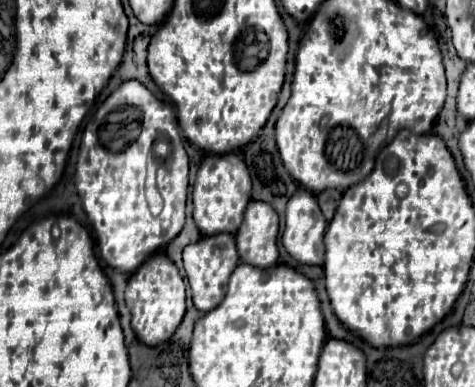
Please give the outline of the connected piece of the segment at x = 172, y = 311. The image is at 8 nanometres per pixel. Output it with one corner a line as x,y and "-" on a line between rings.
159,253
149,257
127,281
125,301
131,309
131,327
141,343
157,347
167,343
185,315
185,283
175,267
175,263

